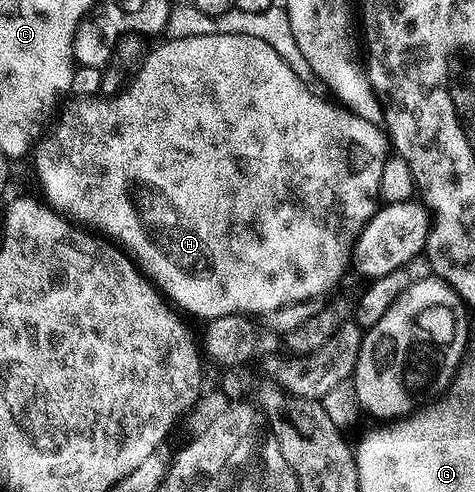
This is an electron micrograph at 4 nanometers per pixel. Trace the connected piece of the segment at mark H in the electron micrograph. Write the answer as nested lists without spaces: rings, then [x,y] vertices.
[[[183,35],[160,47],[152,46],[139,70],[116,95],[75,99],[58,112],[53,126],[33,151],[35,175],[43,186],[42,198],[60,215],[126,251],[135,260],[135,266],[180,312],[196,315],[202,321],[226,315],[259,317],[279,306],[326,296],[331,293],[326,291],[342,281],[347,267],[349,271],[359,234],[381,206],[379,190],[387,167],[389,136],[380,124],[365,121],[338,102],[322,99],[317,92],[310,91],[303,78],[268,43],[248,35]]]

